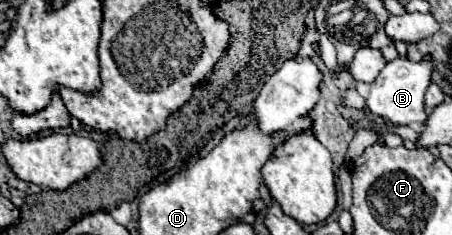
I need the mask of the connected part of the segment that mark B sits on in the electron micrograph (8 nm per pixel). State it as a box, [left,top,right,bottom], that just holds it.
[367,55,433,125]

